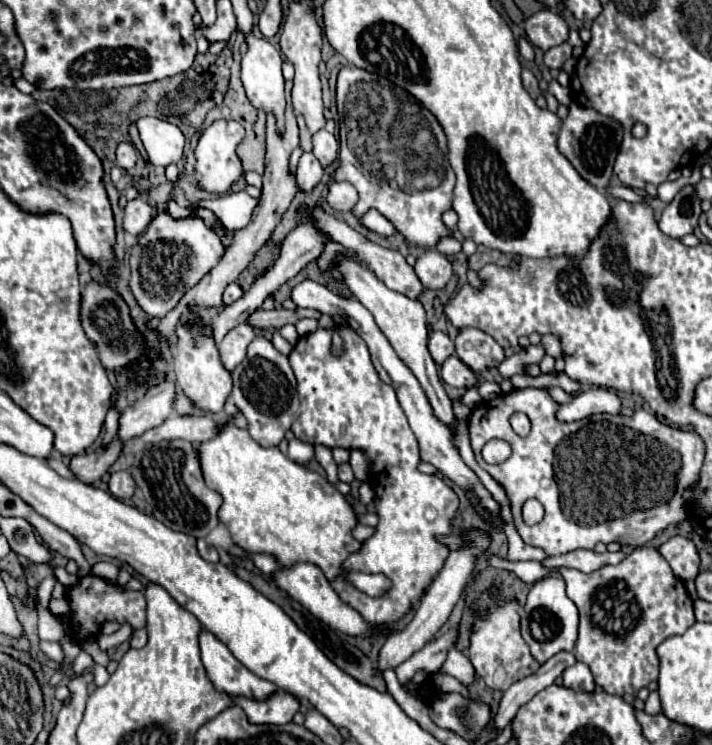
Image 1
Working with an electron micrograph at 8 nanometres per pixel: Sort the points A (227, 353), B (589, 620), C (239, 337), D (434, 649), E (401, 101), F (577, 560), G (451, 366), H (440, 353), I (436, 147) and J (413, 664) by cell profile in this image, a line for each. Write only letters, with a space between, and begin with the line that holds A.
A C
B
D J
E I
F
G
H

